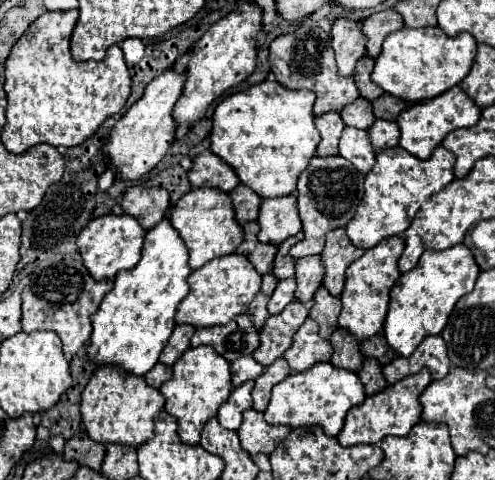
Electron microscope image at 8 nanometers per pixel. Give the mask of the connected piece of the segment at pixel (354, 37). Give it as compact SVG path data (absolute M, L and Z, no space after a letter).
M336 19L332 27L332 41L338 75L352 75L356 61L366 55L366 37L360 31L360 23L348 19Z

